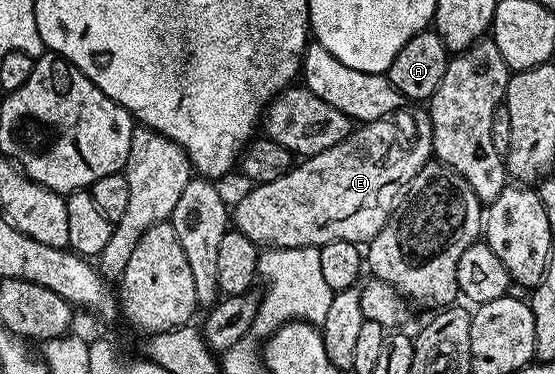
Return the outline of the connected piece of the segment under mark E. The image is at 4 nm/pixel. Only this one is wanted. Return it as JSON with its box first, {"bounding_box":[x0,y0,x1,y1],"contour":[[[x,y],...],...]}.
{"bounding_box":[232,109,433,249],"contour":[[[421,109],[421,111],[415,112],[413,123],[397,118],[401,117],[390,117],[379,121],[371,121],[370,123],[362,123],[356,129],[350,131],[347,138],[339,141],[339,145],[331,145],[331,149],[323,149],[323,153],[302,158],[283,177],[279,177],[275,181],[267,181],[266,183],[250,186],[248,188],[250,191],[238,201],[237,208],[235,206],[232,208],[232,226],[236,230],[242,231],[247,237],[251,237],[253,243],[265,249],[274,247],[316,247],[320,249],[331,241],[347,241],[358,245],[368,244],[370,239],[373,239],[381,232],[387,220],[393,218],[393,213],[397,210],[399,200],[404,196],[409,182],[419,173],[419,169],[424,163],[430,162],[433,155],[433,126],[429,120],[428,110]]]}

